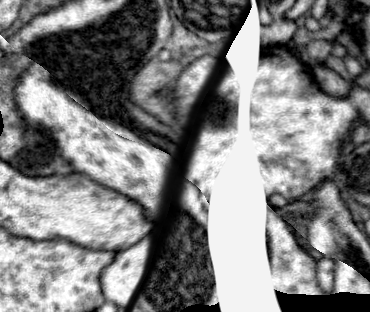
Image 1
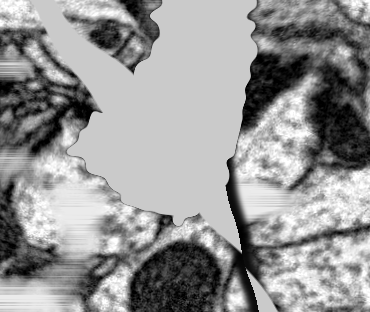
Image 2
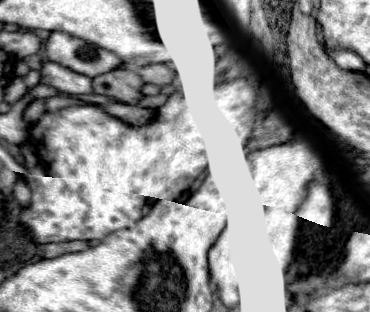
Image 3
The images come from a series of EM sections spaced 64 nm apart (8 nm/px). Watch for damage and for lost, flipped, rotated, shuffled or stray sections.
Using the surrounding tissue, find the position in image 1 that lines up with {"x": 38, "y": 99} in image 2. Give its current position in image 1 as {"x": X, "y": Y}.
{"x": 313, "y": 44}

